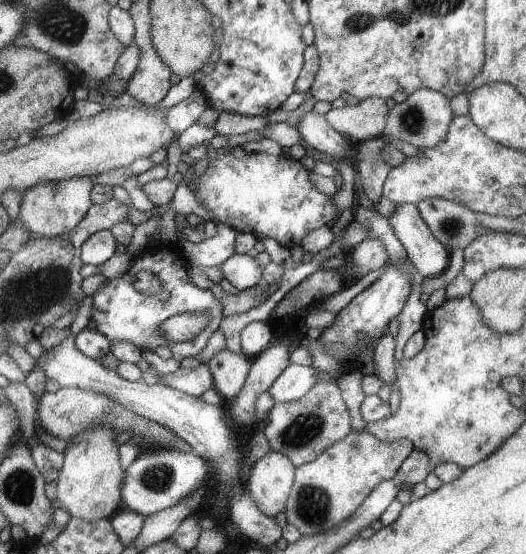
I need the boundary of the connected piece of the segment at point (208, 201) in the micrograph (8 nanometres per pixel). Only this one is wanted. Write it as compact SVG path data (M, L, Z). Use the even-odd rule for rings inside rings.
M213 152L209 156L209 165L200 177L193 177L192 183L188 186L199 204L214 213L216 220L221 220L227 225L233 226L237 232L254 233L256 236L269 236L276 239L283 247L291 249L301 245L305 239L316 229L323 226L331 226L337 220L335 211L335 201L333 196L321 193L313 181L311 175L300 160L292 156L280 156L252 153L245 154L237 159L232 152L227 155L219 156Z

